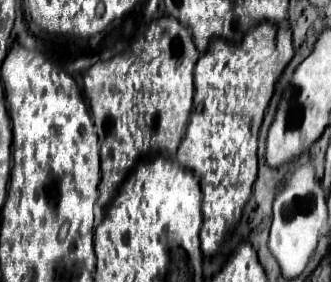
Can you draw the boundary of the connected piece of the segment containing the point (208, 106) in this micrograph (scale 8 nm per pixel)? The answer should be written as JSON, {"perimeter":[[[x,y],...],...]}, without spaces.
{"perimeter":[[[260,21],[240,43],[214,39],[194,67],[194,111],[176,149],[176,161],[194,171],[202,187],[202,251],[214,255],[226,233],[240,221],[258,173],[258,129],[276,79],[294,57],[288,23]]]}

